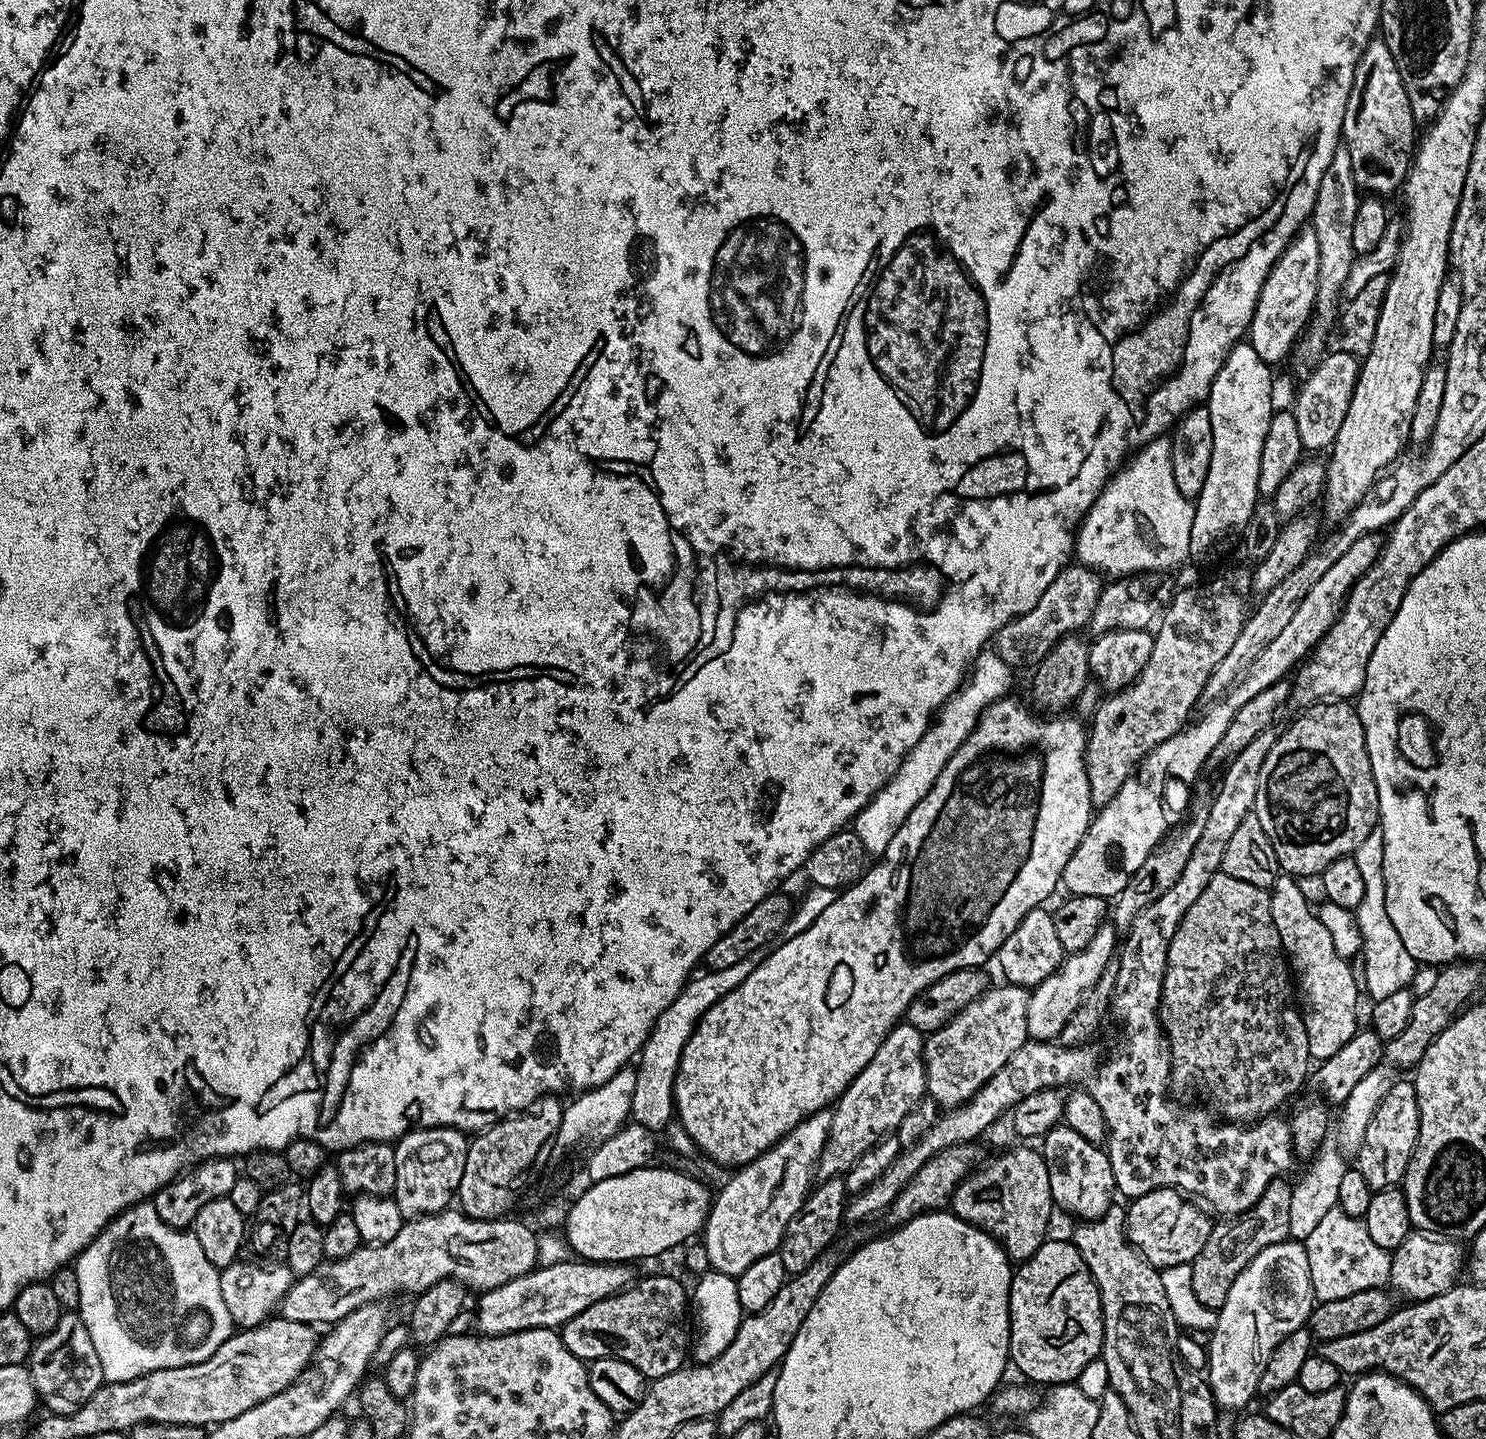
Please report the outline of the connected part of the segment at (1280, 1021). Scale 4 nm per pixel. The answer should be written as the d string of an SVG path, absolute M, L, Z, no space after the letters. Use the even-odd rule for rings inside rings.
M1218 871L1214 878L1206 885L1206 890L1186 910L1186 918L1174 930L1174 938L1170 942L1168 951L1168 965L1162 982L1162 994L1160 995L1160 1026L1164 1030L1167 1047L1170 1049L1170 1076L1173 1081L1181 1080L1186 1087L1196 1087L1198 1091L1212 1096L1216 1103L1215 1111L1228 1122L1255 1122L1273 1115L1300 1087L1304 1079L1309 1079L1310 1057L1308 1054L1308 1039L1306 1038L1306 1026L1304 1017L1294 999L1294 980L1290 975L1290 965L1285 957L1284 949L1280 946L1278 938L1278 926L1274 926L1274 914L1272 913L1272 898L1269 889L1250 886L1250 882L1242 882L1239 878L1230 878L1230 874Z

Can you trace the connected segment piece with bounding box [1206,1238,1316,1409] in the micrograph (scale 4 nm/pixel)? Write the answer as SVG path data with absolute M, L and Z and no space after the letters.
M1296 1239L1266 1246L1234 1278L1234 1286L1230 1286L1226 1302L1217 1311L1217 1324L1206 1343L1206 1379L1221 1409L1249 1407L1247 1404L1260 1392L1260 1379L1266 1362L1270 1362L1270 1354L1274 1354L1282 1338L1307 1325L1315 1300L1307 1250Z

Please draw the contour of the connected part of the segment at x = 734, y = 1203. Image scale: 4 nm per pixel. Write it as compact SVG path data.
M825 1110L807 1116L771 1150L733 1171L724 1189L715 1193L702 1229L702 1242L710 1258L711 1271L738 1277L742 1270L758 1262L758 1258L766 1258L766 1254L779 1249L786 1226L790 1226L790 1218L798 1214L813 1187L812 1175L817 1175L832 1115L831 1111Z

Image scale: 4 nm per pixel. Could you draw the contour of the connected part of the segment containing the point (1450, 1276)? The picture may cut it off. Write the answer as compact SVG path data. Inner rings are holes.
M1413 1230L1405 1240L1391 1253L1392 1265L1387 1283L1397 1293L1401 1292L1412 1302L1429 1300L1438 1294L1446 1294L1446 1290L1457 1287L1466 1268L1466 1248L1459 1239L1442 1236L1434 1232Z

